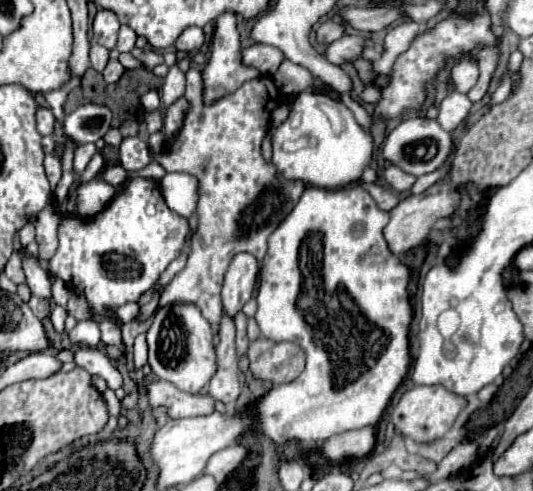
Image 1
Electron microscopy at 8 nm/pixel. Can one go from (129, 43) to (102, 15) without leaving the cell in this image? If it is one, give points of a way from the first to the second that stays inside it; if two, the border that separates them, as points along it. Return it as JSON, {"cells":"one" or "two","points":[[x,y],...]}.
{"cells":"two","points":[[116,48],[118,34],[122,24]]}

